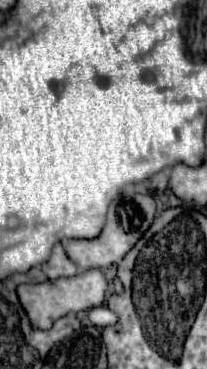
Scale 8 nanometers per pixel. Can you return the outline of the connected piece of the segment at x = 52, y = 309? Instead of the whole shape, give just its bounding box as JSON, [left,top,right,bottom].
[18,268,108,330]

